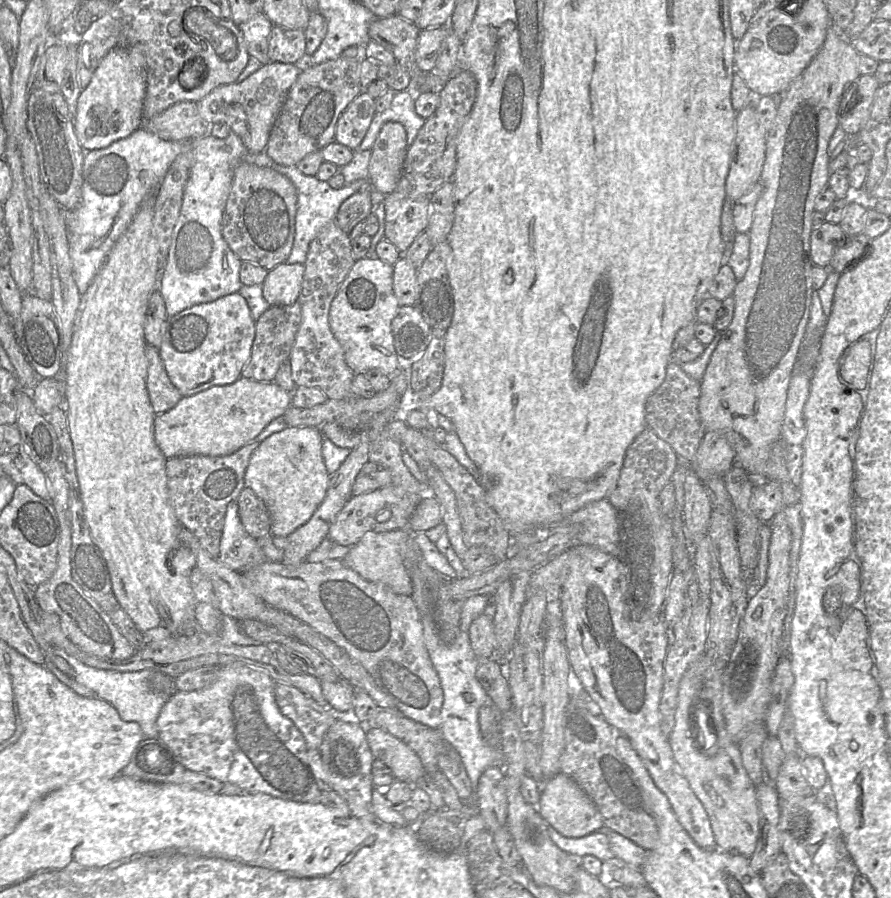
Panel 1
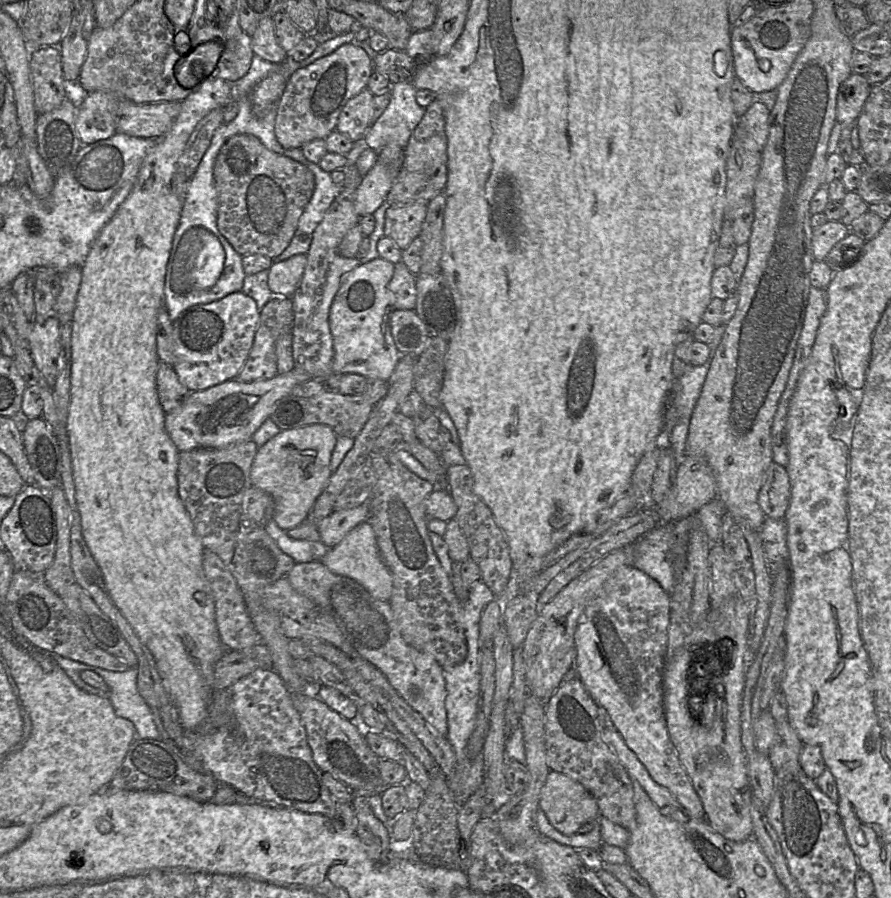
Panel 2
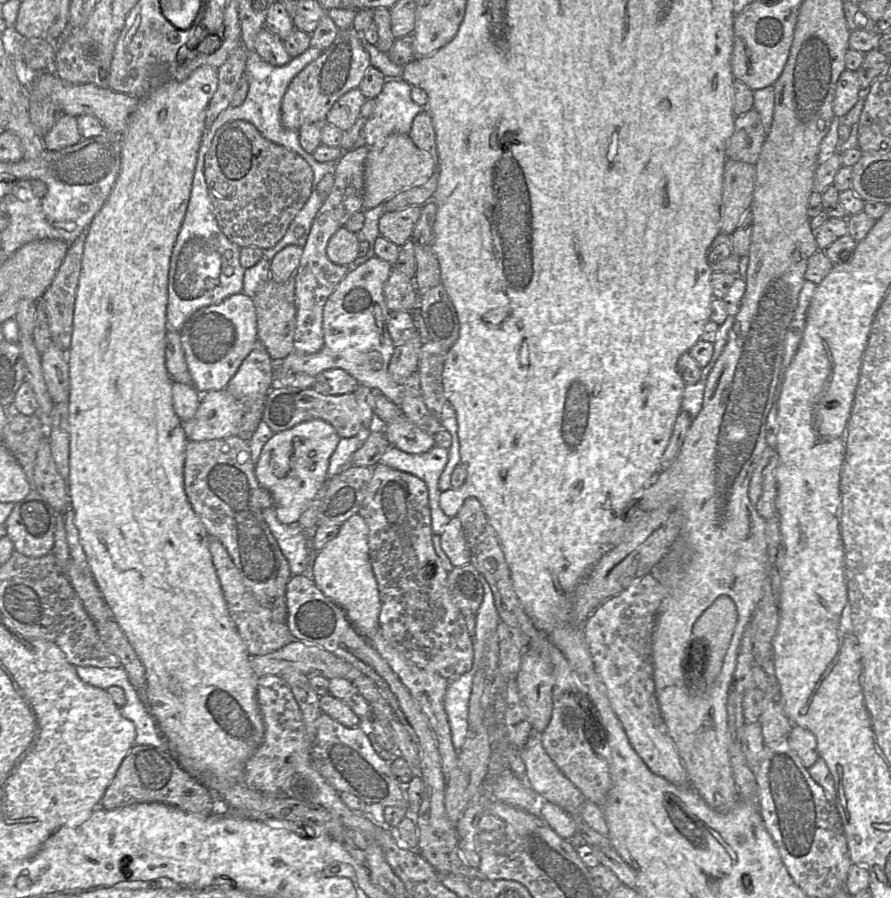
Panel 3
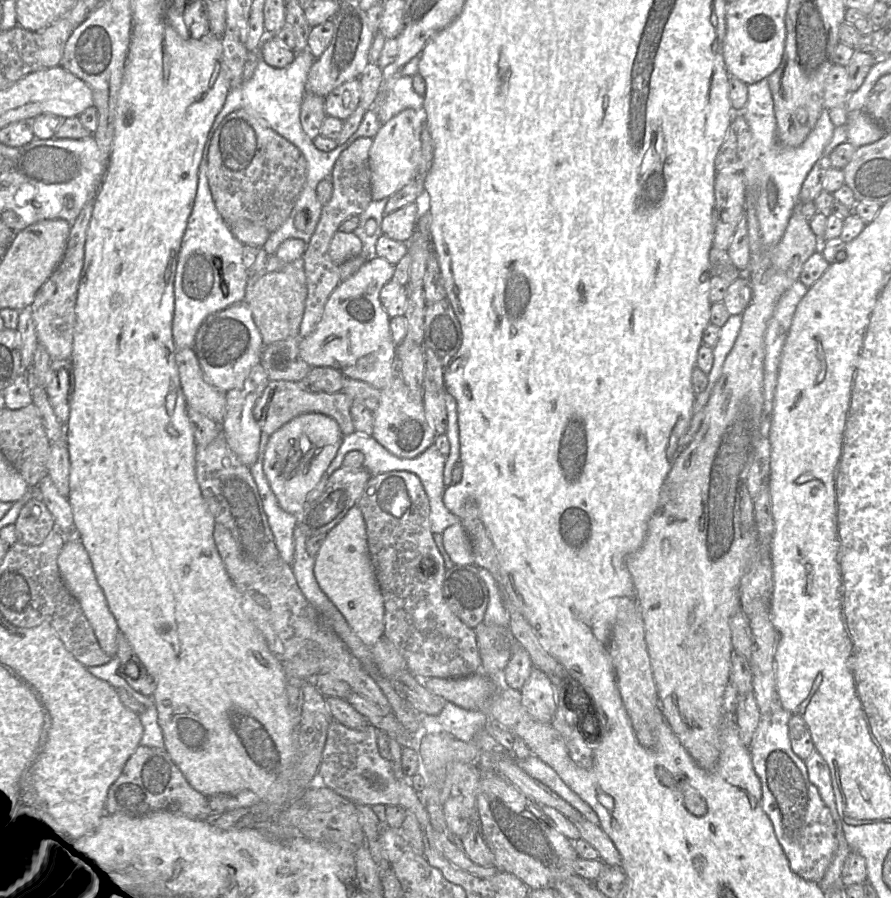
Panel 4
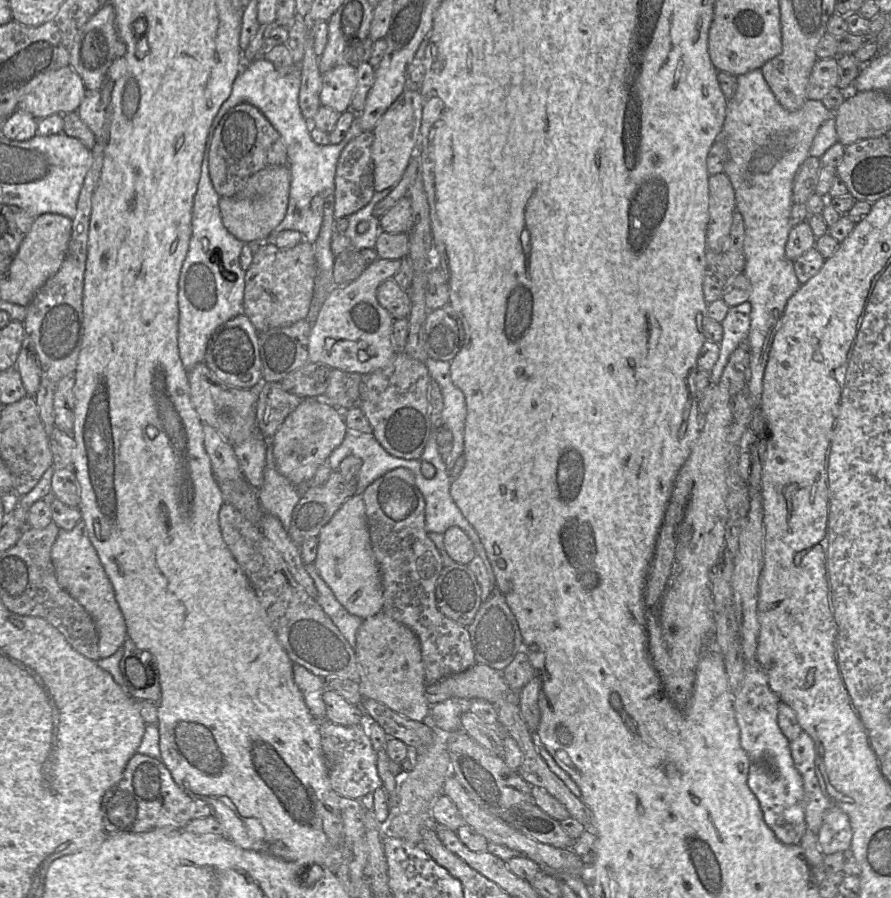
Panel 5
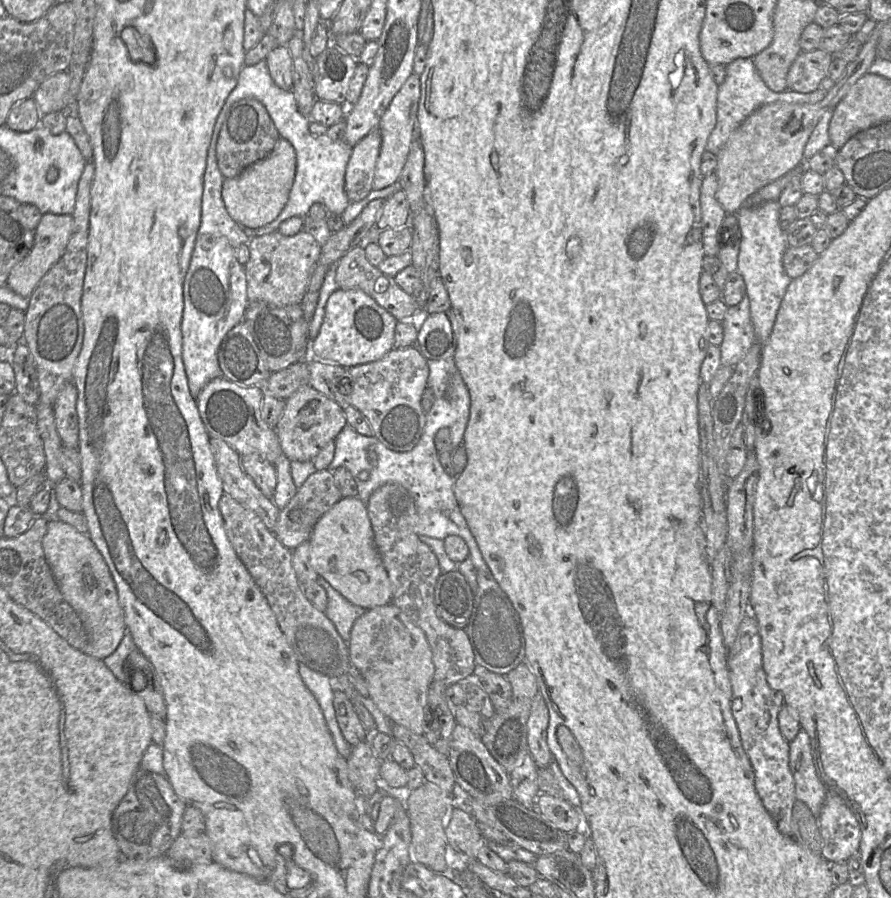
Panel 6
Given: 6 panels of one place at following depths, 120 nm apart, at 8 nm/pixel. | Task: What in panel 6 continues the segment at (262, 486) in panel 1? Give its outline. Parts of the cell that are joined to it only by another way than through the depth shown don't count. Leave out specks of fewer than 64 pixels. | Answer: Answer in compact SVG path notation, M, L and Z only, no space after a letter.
M306 385L286 400L284 412L274 429L283 455L290 461L308 461L313 460L328 442L335 440L346 425L344 409L312 386Z

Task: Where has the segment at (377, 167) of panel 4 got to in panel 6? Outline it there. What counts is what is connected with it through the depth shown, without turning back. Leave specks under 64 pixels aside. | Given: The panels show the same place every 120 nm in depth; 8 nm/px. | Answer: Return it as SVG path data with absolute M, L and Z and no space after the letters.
M412 73L391 101L379 124L381 148L374 172L372 190L382 190L391 185L399 186L399 178L406 163L413 140L419 137L418 107L420 76Z

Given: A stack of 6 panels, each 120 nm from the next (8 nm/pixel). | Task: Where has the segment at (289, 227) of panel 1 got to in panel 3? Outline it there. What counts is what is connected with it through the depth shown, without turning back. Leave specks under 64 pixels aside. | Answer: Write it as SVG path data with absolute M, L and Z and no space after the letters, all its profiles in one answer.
M244 120L224 124L205 156L204 176L223 234L240 248L274 247L311 195L313 171L297 153L262 136Z

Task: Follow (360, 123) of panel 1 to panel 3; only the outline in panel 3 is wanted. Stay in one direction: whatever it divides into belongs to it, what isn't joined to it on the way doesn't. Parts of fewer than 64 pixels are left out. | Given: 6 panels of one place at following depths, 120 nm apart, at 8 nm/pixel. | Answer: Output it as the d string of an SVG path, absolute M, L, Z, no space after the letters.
M359 87L348 91L332 106L326 116L326 122L348 131L359 117L365 101L366 98Z

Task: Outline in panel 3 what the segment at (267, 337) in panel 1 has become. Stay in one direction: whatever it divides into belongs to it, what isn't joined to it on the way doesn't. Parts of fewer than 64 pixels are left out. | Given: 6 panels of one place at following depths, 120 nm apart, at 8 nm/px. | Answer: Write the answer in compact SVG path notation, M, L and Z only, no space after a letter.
M257 340L251 353L244 359L236 374L229 381L225 388L226 391L238 399L265 400L267 393L273 387L274 363L265 346Z

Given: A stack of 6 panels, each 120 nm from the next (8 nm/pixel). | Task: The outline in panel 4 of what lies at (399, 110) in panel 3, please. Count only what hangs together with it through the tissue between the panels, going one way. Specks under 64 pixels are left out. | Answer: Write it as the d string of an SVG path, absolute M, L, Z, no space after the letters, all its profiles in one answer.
M383 76L382 86L380 87L380 91L374 101L374 105L370 109L374 111L378 122L380 124L384 124L405 109L410 108L416 111L422 111L423 104L424 104L424 96L420 96L414 91L411 76L398 76L397 78L387 78L385 81Z

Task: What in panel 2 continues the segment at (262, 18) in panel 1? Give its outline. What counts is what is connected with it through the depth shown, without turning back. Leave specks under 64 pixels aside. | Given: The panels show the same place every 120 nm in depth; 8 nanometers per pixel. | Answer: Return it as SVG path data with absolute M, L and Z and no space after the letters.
M270 16L259 22L251 36L251 48L255 55L272 63L284 62L288 57L288 53L277 42L273 19Z

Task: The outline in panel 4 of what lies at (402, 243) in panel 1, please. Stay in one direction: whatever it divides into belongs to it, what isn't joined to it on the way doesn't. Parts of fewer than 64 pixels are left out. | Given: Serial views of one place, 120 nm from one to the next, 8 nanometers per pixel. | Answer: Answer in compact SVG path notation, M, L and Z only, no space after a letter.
M413 202L384 215L382 219L382 233L389 238L408 243L417 229L417 219L421 213L421 205Z

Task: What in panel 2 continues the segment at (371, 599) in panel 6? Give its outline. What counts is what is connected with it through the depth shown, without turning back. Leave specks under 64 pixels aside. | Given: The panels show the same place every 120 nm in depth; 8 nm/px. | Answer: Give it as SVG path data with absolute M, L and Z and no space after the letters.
M362 522L350 530L339 544L329 548L321 562L332 573L346 576L361 584L374 599L390 600L393 579L382 561L374 529L368 522Z

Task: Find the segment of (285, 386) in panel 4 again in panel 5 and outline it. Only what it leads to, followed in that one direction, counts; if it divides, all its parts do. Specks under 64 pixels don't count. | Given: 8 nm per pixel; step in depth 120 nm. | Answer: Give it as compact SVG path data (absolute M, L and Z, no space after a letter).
M262 382L251 389L257 390L256 425L263 437L271 439L285 418L304 398L282 388L280 382Z

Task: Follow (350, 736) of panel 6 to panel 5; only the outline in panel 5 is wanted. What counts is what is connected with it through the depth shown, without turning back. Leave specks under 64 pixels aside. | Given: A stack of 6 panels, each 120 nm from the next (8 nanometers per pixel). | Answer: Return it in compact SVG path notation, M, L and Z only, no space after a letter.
M325 690L323 700L326 705L327 720L346 728L364 726L368 723L366 714L358 706L349 704L340 694Z

